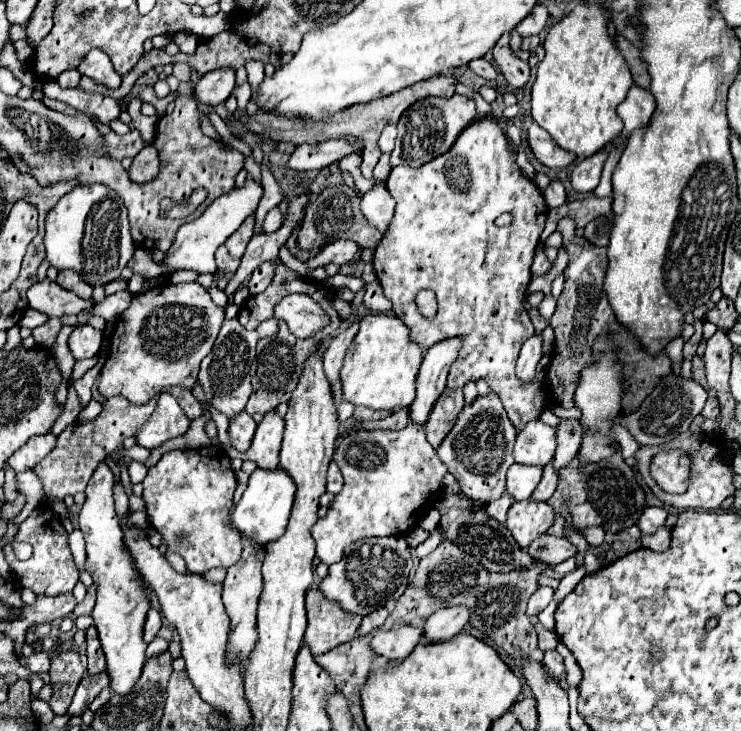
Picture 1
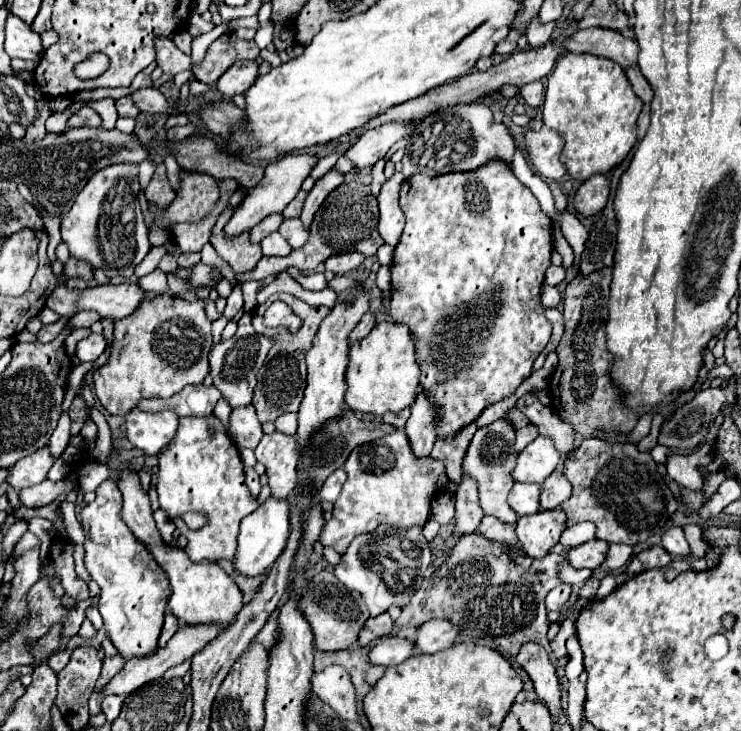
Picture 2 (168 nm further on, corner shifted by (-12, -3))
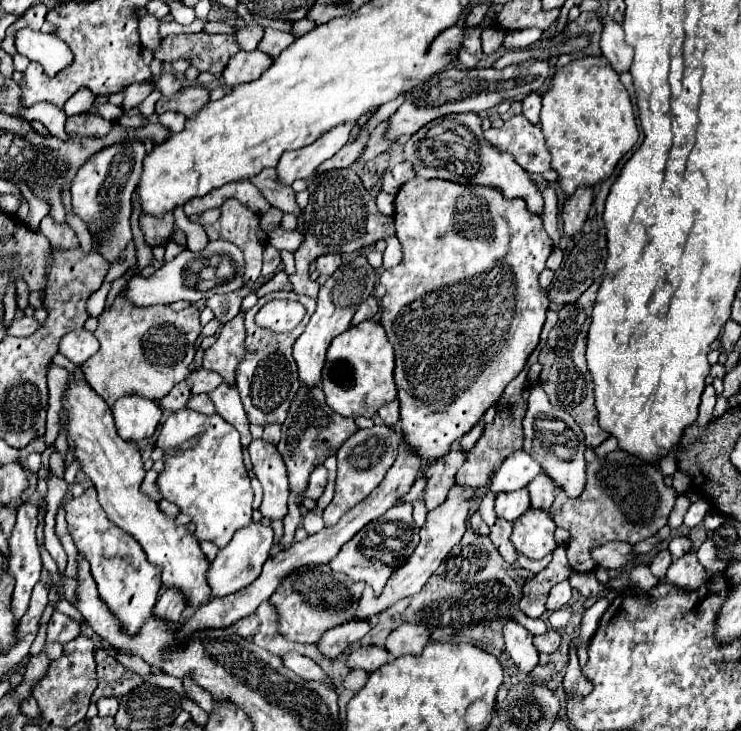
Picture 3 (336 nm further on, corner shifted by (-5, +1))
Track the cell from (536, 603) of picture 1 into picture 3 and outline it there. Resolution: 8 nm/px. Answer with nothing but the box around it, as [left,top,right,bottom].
[547,580,571,612]

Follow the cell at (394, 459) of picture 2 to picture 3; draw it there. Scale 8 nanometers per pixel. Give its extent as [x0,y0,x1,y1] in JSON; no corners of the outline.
[323,424,399,527]

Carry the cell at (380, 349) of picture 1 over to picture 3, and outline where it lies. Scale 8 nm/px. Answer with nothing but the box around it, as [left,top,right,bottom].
[323,320,397,418]

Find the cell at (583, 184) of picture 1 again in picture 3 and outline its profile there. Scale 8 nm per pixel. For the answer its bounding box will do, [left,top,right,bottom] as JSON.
[563,186,595,236]

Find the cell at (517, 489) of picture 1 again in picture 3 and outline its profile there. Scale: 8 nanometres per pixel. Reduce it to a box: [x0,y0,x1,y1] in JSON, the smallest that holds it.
[495,488,529,520]

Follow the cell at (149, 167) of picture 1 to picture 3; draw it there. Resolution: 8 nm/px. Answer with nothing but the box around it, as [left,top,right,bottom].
[139,212,173,246]

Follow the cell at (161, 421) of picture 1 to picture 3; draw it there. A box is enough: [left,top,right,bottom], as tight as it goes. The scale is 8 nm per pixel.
[111,396,163,442]

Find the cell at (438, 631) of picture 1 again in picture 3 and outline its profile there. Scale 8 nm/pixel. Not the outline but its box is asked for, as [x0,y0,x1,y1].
[385,624,431,658]

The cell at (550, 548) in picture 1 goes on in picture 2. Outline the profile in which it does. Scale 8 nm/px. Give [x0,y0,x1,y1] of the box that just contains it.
[568,540,608,568]

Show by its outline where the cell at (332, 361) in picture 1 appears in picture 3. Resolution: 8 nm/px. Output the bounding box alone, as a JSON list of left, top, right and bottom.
[351,296,379,326]

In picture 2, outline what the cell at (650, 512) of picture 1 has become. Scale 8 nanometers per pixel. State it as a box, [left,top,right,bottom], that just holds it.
[662,526,690,556]

